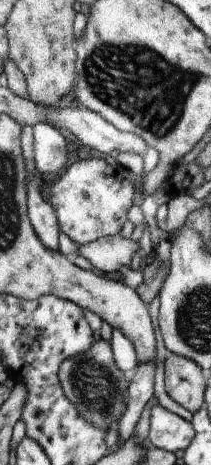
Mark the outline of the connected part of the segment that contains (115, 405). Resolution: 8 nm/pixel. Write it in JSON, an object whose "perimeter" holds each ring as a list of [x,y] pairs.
{"perimeter":[[[101,335],[97,337],[99,341],[95,343],[95,347],[91,347],[91,351],[87,351],[85,355],[73,355],[71,359],[67,359],[59,375],[67,397],[71,399],[71,403],[75,403],[79,413],[87,421],[91,421],[91,425],[109,431],[121,427],[121,419],[129,409],[129,395],[133,383],[125,377],[123,369],[119,367],[113,343],[109,339],[101,339]]]}

